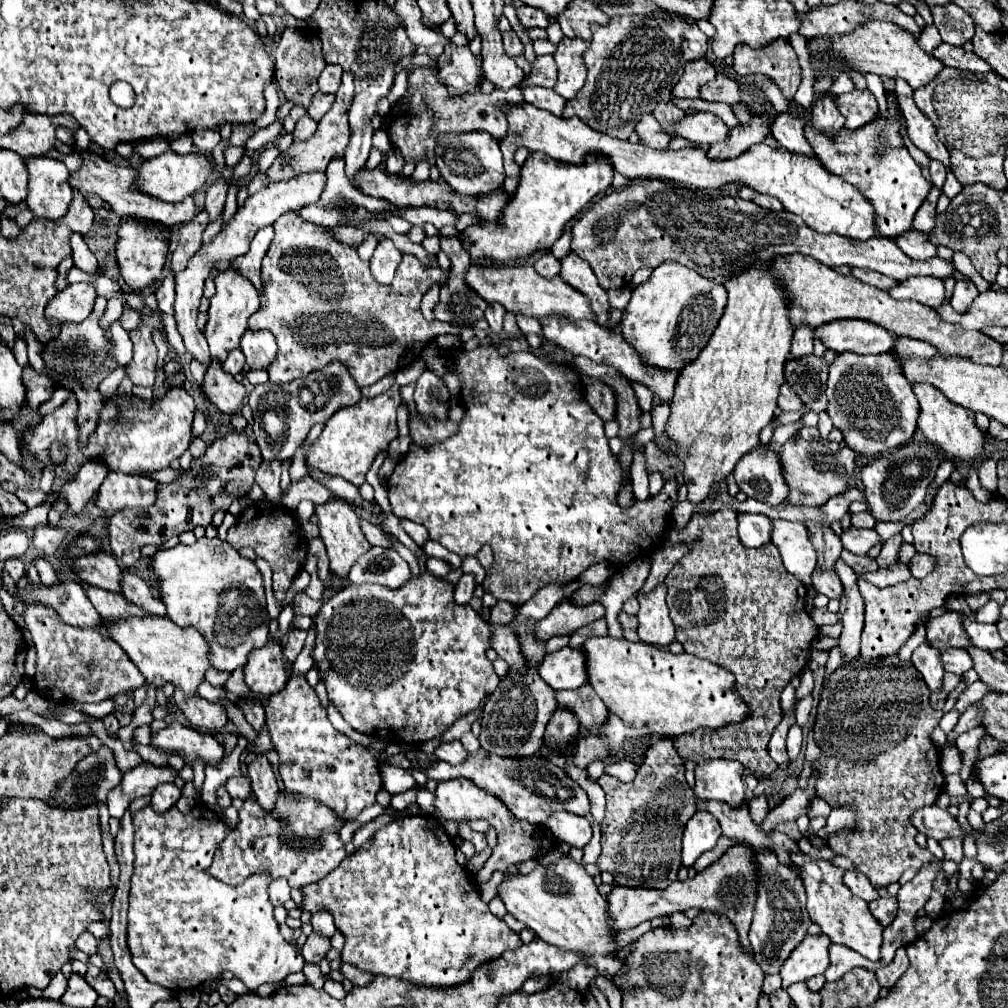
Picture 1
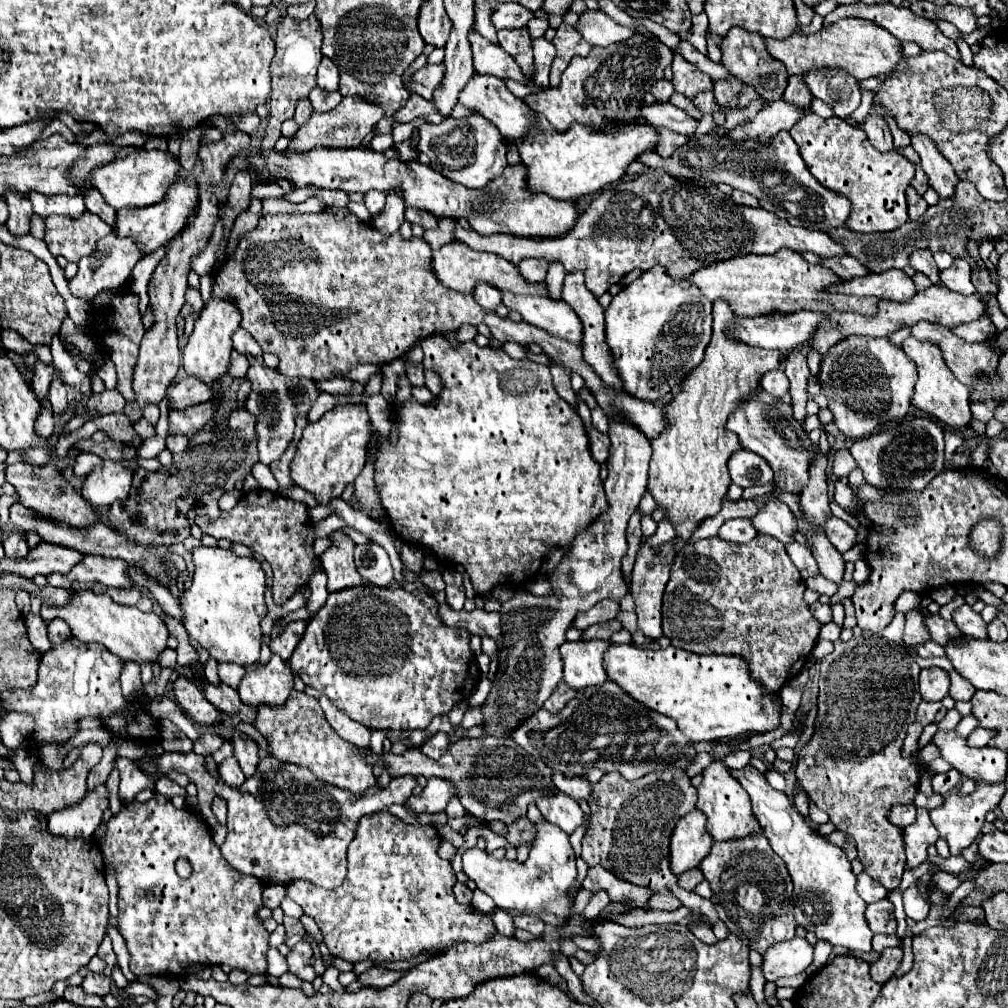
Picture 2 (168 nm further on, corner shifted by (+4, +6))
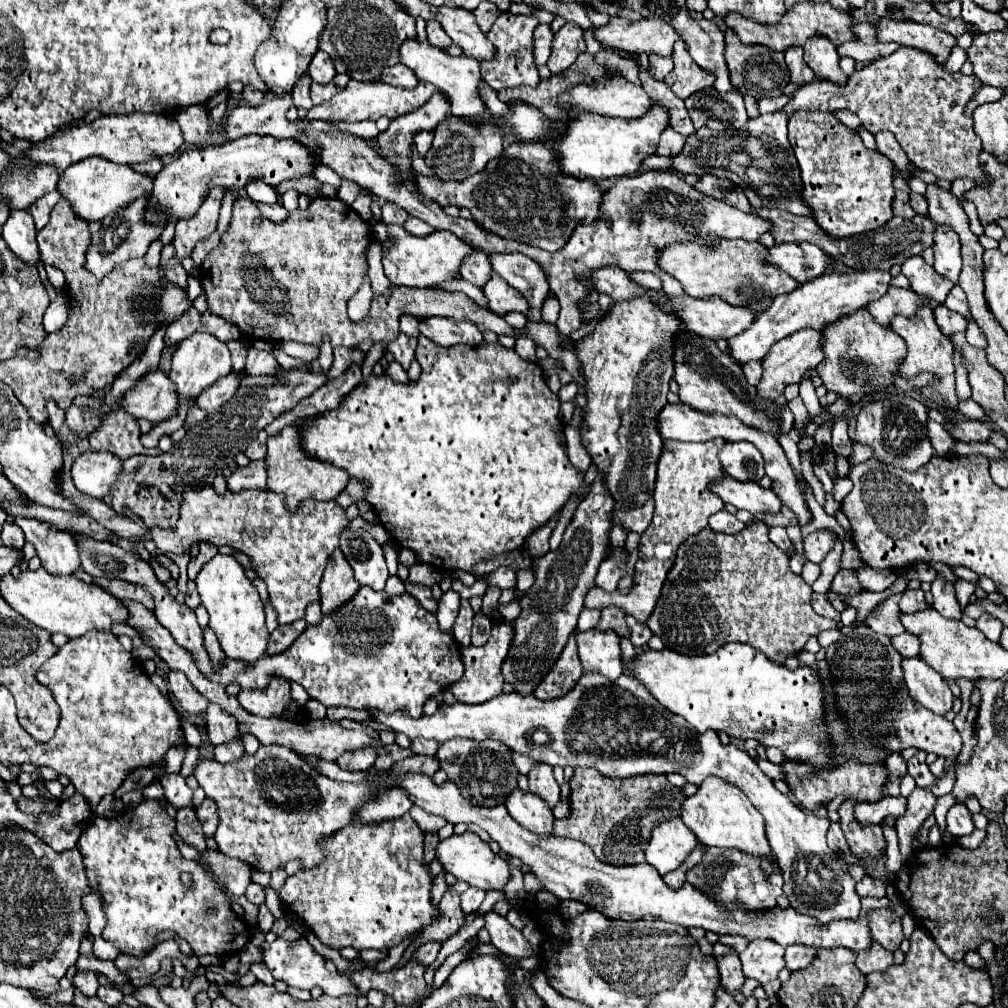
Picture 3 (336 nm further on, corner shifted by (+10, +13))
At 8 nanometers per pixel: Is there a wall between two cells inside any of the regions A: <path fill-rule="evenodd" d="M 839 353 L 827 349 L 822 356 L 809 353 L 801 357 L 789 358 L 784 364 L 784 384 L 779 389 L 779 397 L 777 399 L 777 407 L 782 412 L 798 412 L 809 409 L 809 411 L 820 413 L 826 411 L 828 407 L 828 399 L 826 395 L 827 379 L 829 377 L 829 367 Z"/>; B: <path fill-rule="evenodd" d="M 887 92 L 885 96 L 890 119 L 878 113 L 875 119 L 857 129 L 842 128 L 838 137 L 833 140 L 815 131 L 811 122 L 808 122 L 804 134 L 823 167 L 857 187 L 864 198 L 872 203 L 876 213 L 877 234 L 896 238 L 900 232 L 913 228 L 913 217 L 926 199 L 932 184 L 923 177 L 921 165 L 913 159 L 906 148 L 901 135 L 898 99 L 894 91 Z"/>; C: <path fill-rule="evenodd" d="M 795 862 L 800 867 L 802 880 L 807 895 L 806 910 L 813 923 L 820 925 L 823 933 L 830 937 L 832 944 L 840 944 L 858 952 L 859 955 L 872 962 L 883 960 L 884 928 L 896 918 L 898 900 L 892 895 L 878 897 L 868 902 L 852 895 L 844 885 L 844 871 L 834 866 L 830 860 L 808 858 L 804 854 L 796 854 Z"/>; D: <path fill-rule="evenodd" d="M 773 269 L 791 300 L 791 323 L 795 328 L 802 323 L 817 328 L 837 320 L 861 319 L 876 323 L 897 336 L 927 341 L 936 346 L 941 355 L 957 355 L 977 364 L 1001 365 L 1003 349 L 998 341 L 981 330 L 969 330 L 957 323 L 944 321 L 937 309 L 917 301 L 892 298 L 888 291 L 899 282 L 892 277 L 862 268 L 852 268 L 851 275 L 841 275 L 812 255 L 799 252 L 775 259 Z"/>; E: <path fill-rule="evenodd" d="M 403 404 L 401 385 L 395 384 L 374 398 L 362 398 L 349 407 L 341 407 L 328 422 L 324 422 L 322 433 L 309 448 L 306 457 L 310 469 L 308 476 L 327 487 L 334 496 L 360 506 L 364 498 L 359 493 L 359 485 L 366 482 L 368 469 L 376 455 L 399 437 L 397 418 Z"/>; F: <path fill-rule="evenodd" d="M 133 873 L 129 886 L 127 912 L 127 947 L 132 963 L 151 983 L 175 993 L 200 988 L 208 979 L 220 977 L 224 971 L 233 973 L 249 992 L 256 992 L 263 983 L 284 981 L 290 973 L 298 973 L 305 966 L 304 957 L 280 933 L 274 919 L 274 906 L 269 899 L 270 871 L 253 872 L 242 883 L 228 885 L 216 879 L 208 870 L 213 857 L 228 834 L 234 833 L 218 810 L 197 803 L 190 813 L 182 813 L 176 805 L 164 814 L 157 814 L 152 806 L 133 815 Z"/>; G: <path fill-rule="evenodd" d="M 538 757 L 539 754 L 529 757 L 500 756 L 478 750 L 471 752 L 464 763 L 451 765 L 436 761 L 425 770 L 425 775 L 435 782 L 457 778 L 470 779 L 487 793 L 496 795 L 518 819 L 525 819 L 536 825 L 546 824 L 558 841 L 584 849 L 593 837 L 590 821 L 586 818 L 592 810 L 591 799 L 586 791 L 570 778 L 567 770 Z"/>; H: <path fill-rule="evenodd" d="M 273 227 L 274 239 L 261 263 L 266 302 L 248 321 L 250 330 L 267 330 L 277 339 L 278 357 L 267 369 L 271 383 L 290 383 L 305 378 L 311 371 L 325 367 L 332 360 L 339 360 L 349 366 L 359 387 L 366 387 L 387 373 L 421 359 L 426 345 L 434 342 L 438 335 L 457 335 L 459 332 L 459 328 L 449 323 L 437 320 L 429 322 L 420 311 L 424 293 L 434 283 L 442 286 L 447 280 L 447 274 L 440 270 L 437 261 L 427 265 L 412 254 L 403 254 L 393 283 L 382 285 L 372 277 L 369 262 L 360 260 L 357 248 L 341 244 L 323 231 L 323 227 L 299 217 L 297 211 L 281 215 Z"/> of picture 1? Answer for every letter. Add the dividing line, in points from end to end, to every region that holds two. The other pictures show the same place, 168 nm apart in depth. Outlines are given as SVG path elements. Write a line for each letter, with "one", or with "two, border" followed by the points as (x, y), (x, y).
A: two, border (784, 384), (789, 386), (805, 407)
B: one
C: two, border (869, 904), (869, 911), (884, 927)
D: two, border (851, 275), (859, 278), (866, 284), (887, 291)
E: two, border (310, 470), (317, 468), (330, 475), (336, 474), (358, 487)
F: one
G: two, border (585, 817), (562, 810), (556, 811), (544, 823)
H: one

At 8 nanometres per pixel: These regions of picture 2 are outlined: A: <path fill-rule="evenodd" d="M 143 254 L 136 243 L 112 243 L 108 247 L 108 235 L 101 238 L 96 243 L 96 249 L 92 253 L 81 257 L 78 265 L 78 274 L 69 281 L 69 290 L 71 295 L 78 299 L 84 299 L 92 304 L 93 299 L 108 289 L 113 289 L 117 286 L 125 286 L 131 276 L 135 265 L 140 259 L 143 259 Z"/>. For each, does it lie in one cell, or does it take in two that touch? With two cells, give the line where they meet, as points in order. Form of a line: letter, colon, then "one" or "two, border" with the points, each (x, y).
A: one

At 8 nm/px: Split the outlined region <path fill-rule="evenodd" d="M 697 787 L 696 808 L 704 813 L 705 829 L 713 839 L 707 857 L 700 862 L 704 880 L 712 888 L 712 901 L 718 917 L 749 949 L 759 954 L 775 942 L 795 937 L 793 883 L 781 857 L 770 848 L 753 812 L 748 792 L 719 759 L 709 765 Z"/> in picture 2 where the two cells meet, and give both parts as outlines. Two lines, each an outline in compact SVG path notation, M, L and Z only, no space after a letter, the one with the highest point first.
M719 759L709 765L702 774L703 780L697 787L698 799L696 808L704 813L705 829L713 842L726 842L743 839L743 837L759 836L761 825L753 812L748 792L737 779L730 774L729 768Z
M764 832L735 841L713 842L699 868L712 888L710 901L718 917L749 949L762 954L775 942L795 937L792 879L784 860L770 848Z

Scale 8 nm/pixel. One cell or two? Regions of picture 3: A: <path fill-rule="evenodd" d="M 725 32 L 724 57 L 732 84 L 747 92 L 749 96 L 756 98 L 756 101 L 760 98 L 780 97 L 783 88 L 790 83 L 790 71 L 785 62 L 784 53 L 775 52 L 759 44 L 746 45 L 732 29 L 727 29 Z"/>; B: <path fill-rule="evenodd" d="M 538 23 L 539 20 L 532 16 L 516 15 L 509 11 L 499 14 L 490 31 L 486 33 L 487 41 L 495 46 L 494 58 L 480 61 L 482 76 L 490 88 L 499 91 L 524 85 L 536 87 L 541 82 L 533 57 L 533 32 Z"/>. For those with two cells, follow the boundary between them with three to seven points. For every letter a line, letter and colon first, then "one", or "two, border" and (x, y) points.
A: one
B: one

